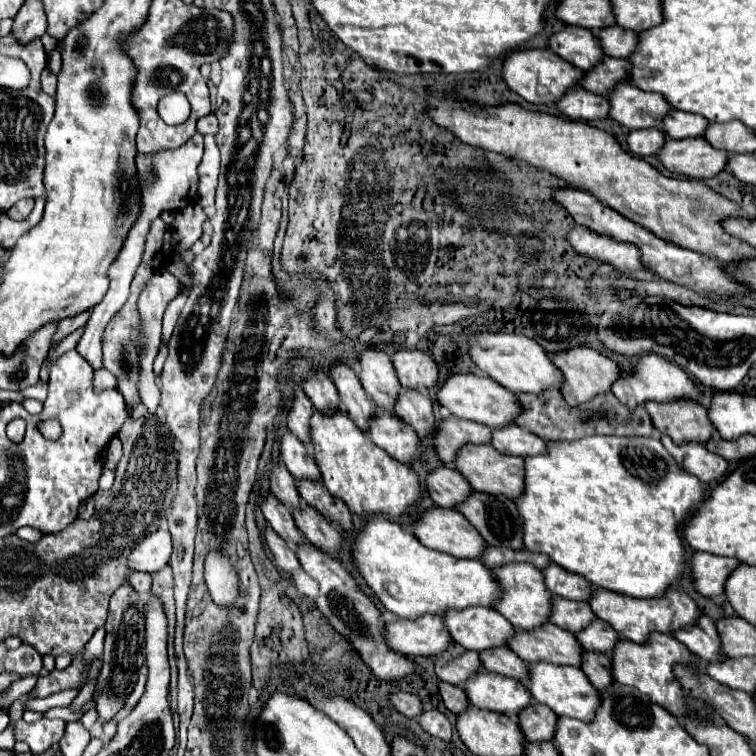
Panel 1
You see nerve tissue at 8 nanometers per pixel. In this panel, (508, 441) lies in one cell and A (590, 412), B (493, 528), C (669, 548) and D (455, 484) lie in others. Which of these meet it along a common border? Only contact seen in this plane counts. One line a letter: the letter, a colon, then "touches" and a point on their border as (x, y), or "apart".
A: touches (529, 430)
B: apart
C: touches (540, 453)
D: apart

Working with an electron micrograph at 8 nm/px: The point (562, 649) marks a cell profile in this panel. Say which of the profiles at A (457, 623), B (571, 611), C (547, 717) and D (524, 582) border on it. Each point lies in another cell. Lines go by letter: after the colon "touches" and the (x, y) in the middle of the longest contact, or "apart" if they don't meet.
A: touches (510, 637)
B: touches (560, 627)
C: apart
D: touches (531, 628)

